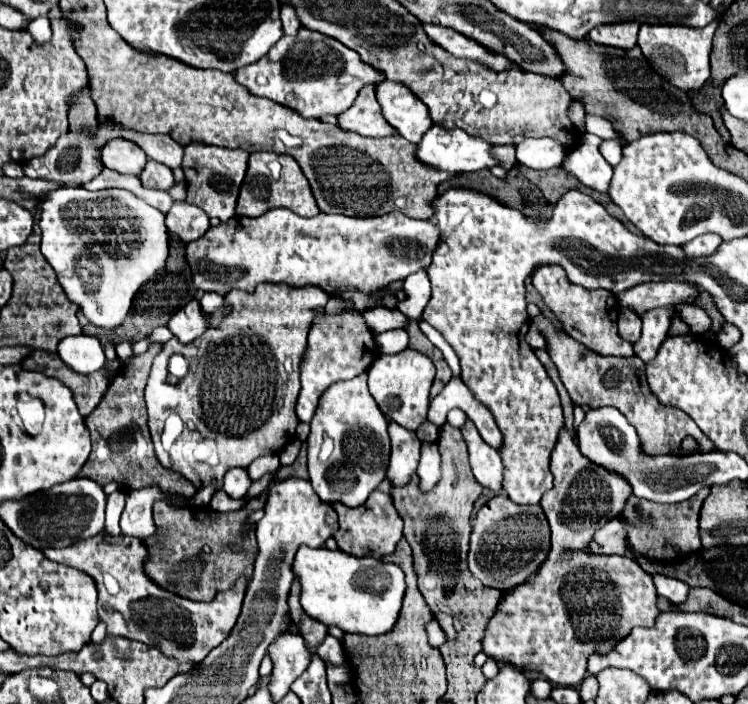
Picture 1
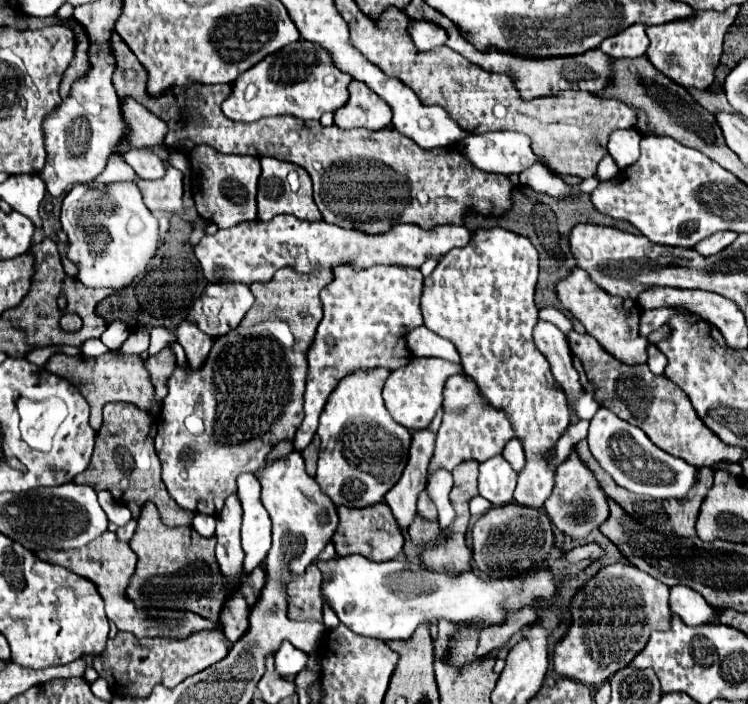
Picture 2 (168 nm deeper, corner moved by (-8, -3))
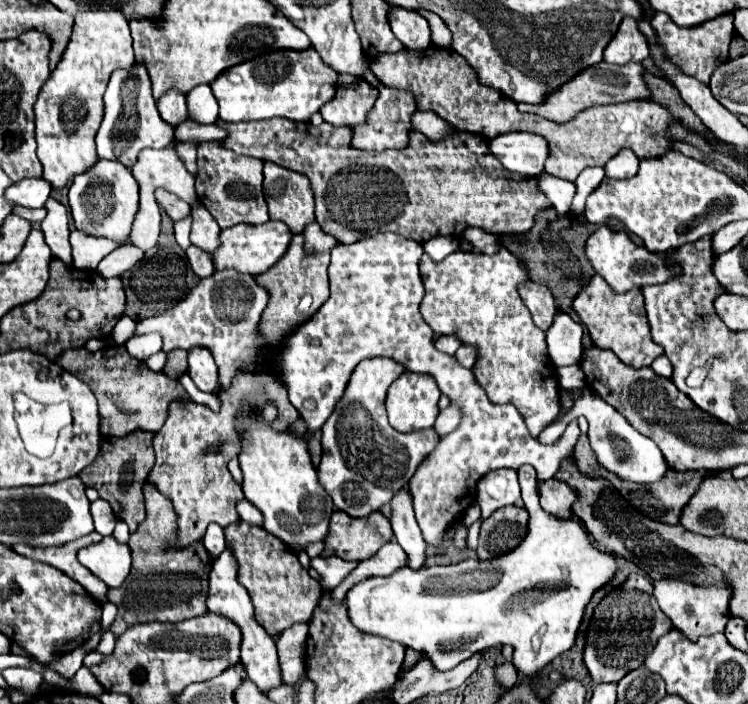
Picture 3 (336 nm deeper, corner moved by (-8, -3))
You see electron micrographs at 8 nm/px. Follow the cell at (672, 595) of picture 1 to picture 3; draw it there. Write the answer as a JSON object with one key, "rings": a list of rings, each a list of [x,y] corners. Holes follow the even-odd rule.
{"rings":[[[656,581],[654,597],[660,609],[672,619],[674,627],[680,629],[692,641],[696,641],[702,635],[714,635],[724,631],[724,625],[730,619],[730,613],[728,613],[730,589],[726,583],[702,587],[702,585],[690,585],[686,581]]]}

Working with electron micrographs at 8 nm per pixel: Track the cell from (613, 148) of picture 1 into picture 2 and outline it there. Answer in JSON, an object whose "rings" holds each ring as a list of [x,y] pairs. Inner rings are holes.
{"rings":[[[606,155],[606,157],[600,161],[598,173],[600,173],[600,179],[602,179],[602,181],[608,181],[608,179],[612,179],[612,177],[618,173],[618,167],[616,167],[616,163],[614,163],[614,159],[612,159],[610,155]]]}

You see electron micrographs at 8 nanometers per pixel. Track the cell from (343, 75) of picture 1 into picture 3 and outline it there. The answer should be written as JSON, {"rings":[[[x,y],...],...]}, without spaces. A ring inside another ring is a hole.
{"rings":[[[312,47],[306,51],[284,49],[272,51],[224,71],[212,83],[212,91],[220,105],[220,119],[228,123],[272,117],[310,121],[310,117],[336,95],[336,81],[338,73],[330,69]]]}

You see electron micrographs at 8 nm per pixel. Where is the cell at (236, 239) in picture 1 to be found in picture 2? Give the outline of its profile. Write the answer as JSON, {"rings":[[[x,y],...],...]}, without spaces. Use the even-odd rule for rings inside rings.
{"rings":[[[278,215],[268,223],[252,221],[238,223],[230,229],[220,229],[214,235],[204,235],[194,253],[202,265],[204,277],[210,283],[246,283],[268,281],[282,267],[292,267],[298,273],[318,269],[334,269],[340,261],[350,261],[354,269],[364,269],[376,263],[398,263],[420,267],[426,257],[442,257],[454,247],[466,247],[472,239],[468,227],[442,225],[432,231],[418,225],[396,225],[384,235],[366,235],[356,229],[342,229],[324,221],[300,221],[292,215]]]}

